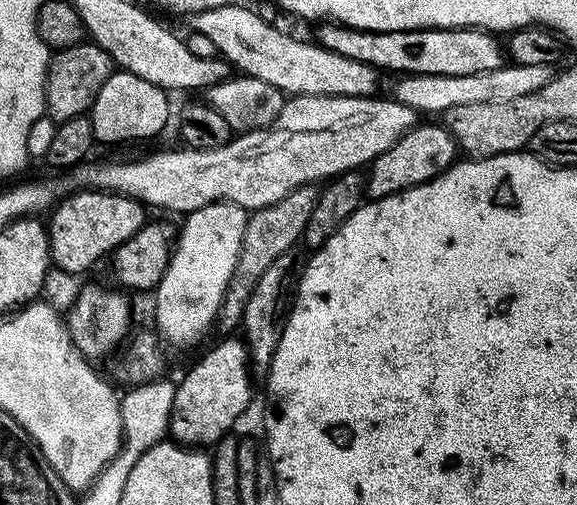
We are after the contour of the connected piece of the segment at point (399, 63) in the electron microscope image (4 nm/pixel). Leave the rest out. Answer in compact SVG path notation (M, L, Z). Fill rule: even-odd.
M322 22L317 27L316 41L328 52L360 60L379 72L391 70L394 76L423 74L424 76L468 76L488 68L504 65L504 46L488 30L475 30L469 26L455 30L357 30L339 22Z

